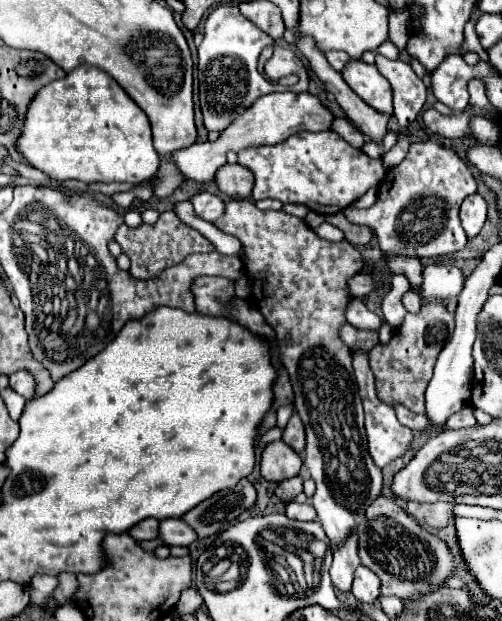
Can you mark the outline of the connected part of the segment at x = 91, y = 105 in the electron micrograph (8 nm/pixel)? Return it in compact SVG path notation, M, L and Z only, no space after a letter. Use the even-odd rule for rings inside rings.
M78 66L66 78L54 80L36 92L32 104L28 104L28 116L24 120L24 132L20 140L16 140L16 150L20 156L38 168L40 172L48 174L56 182L66 180L80 180L84 184L94 182L128 182L140 184L152 178L158 172L160 160L152 146L152 130L148 116L144 116L142 108L134 104L134 100L96 66Z

